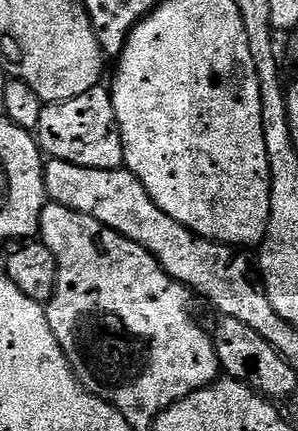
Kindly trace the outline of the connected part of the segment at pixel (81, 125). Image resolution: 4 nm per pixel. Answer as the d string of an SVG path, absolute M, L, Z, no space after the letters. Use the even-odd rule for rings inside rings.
M105 86L87 90L87 94L79 94L79 98L45 104L43 114L39 114L35 139L46 157L71 162L75 166L111 170L125 163L125 147L115 118L113 98Z

